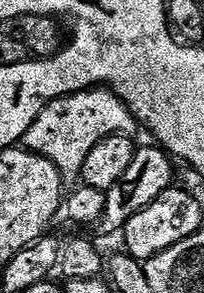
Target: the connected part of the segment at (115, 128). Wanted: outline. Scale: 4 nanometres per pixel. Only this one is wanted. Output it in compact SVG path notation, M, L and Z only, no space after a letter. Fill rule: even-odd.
M100 87L52 100L27 130L23 144L29 151L50 160L66 181L76 181L83 170L83 162L87 162L87 154L91 154L103 138L133 138L136 132L139 132L139 125L129 112L129 107L115 93Z

